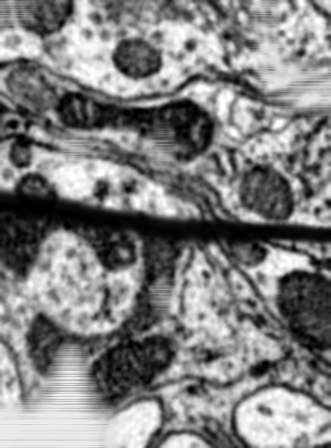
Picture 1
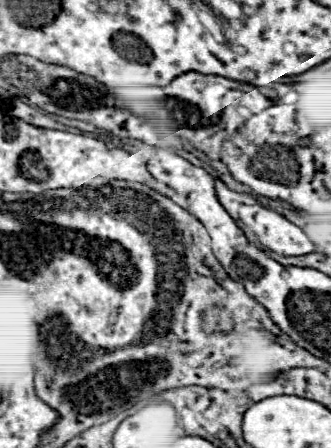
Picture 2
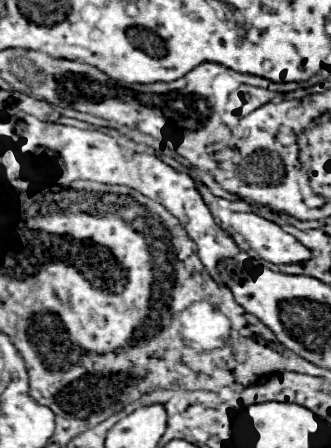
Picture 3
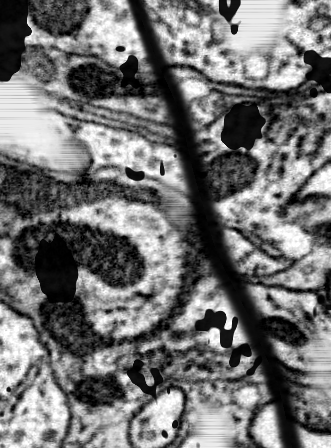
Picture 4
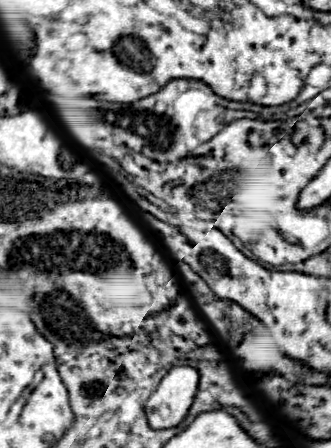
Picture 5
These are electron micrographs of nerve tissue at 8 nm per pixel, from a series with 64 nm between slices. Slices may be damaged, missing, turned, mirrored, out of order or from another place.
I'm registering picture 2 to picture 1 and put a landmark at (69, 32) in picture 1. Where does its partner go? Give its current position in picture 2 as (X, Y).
(60, 21)

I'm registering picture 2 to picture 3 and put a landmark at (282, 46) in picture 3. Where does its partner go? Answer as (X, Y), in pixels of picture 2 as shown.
(271, 52)

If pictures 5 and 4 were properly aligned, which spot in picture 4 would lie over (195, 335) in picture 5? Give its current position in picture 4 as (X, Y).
(190, 352)

